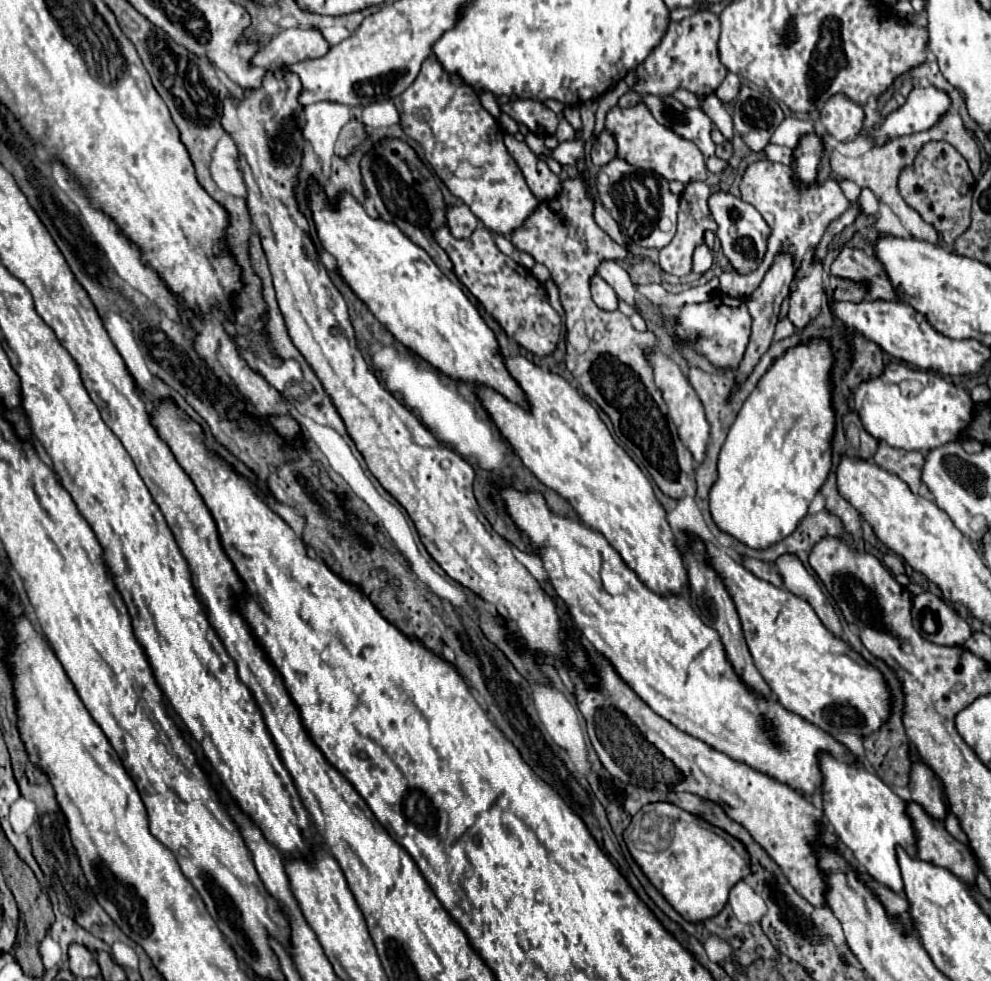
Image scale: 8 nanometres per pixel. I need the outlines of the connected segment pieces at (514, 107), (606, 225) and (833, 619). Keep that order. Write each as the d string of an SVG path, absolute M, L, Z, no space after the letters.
M519 99L515 103L511 103L509 111L507 105L503 107L505 113L509 113L517 123L523 123L529 127L531 133L547 137L547 135L555 135L557 129L557 115L547 109L541 101L533 101L533 99Z
M595 201L595 221L597 221L597 225L599 225L617 245L627 247L627 243L625 243L623 237L621 237L621 231L617 229L617 223L615 223L613 217L607 213L607 209L601 205L601 201Z
M785 553L785 557L777 557L775 567L779 569L779 575L783 579L783 587L789 589L793 595L805 599L815 609L815 613L823 621L823 625L833 635L841 637L841 633L843 633L841 623L833 611L831 603L823 595L815 577L809 575L809 571L803 567L803 563L797 561L797 557L793 557L793 553Z

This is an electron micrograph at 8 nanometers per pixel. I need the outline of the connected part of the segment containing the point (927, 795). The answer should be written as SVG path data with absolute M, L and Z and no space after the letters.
M917 753L911 755L913 759L913 771L911 771L911 799L919 803L925 813L937 821L945 821L949 815L949 803L943 791L943 783L937 779L937 775L917 757Z

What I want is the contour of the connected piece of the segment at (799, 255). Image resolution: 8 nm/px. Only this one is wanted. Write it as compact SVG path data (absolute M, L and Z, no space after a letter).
M769 159L755 161L747 167L743 179L741 179L741 199L751 203L763 219L771 227L771 237L767 245L765 259L757 271L747 275L739 275L737 271L725 271L721 279L721 291L735 298L748 298L759 286L769 265L775 261L779 253L789 253L795 257L795 279L791 283L789 293L789 311L787 318L797 329L803 329L811 319L815 319L821 311L823 303L823 263L815 261L815 247L821 241L823 233L835 221L839 215L843 215L849 207L849 201L845 199L841 187L835 181L815 183L815 185L801 185L791 167L783 163L773 163Z

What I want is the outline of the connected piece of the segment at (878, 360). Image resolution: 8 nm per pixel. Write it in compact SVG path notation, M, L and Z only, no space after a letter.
M853 333L853 351L855 351L853 365L845 375L845 385L851 391L855 391L863 381L879 377L885 369L883 349L859 333Z

